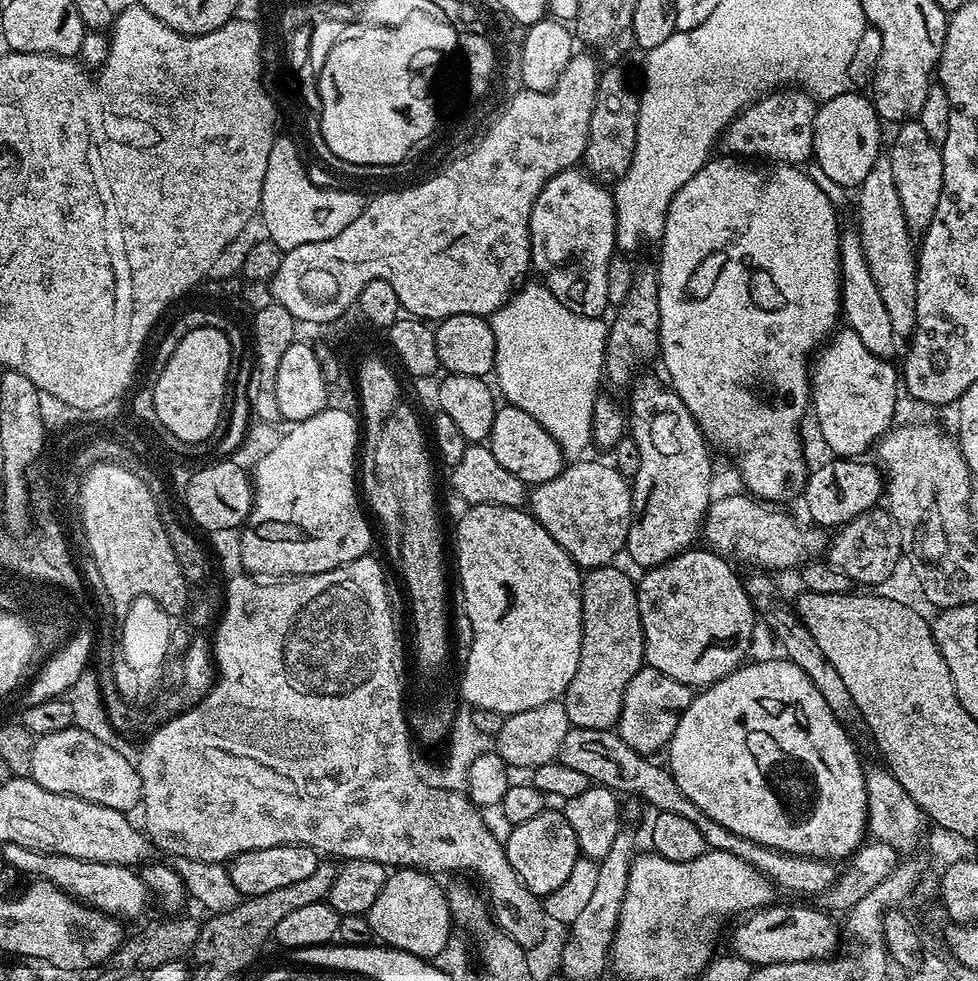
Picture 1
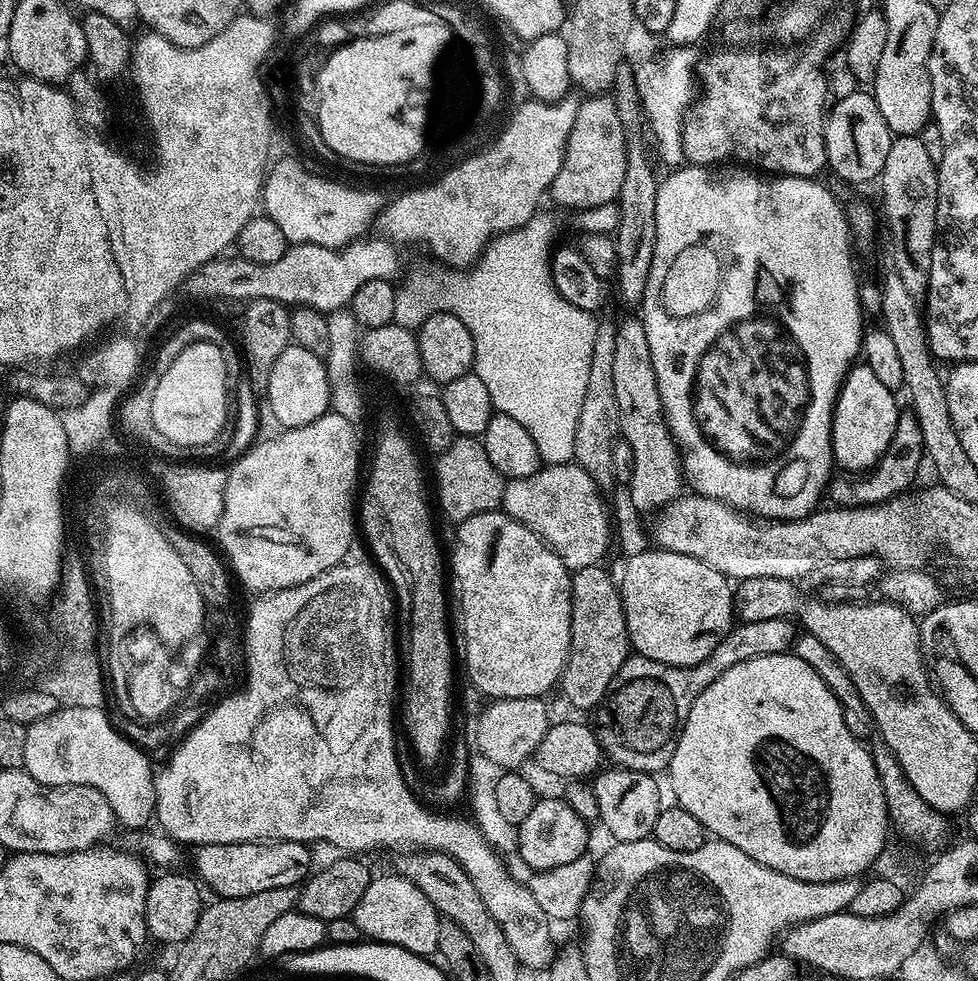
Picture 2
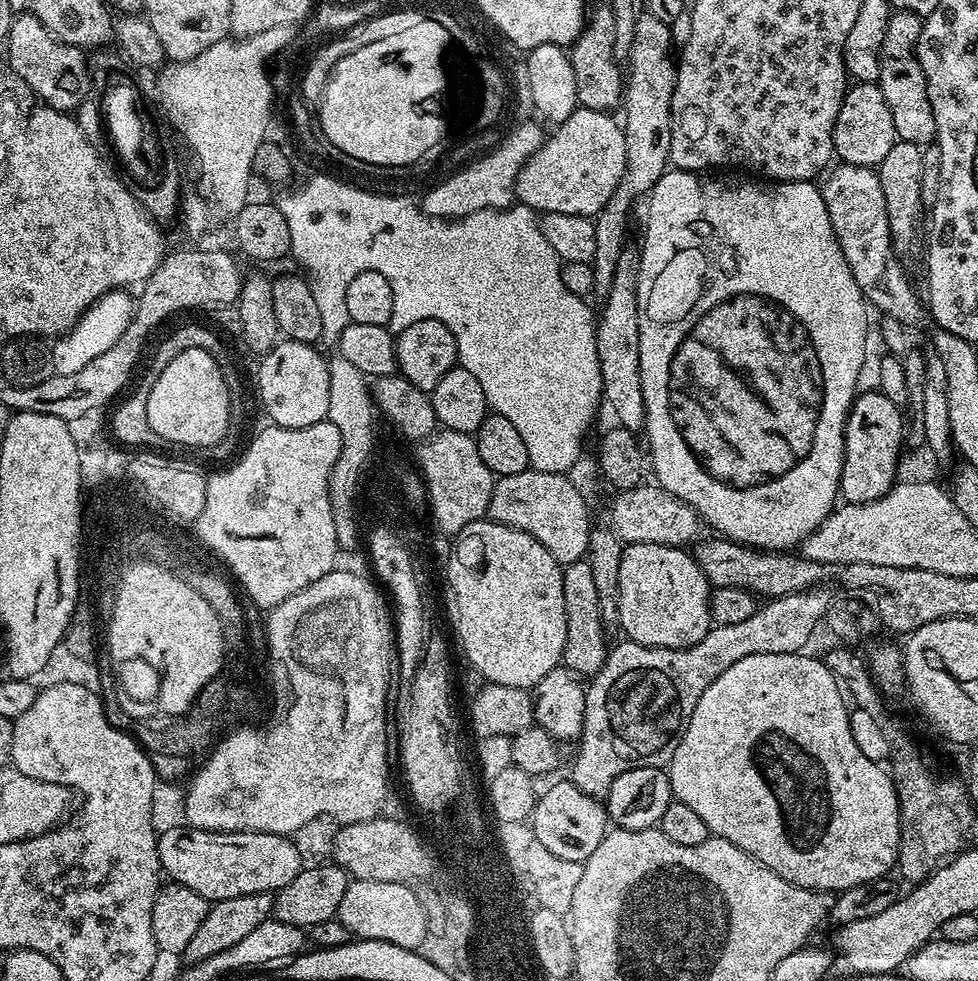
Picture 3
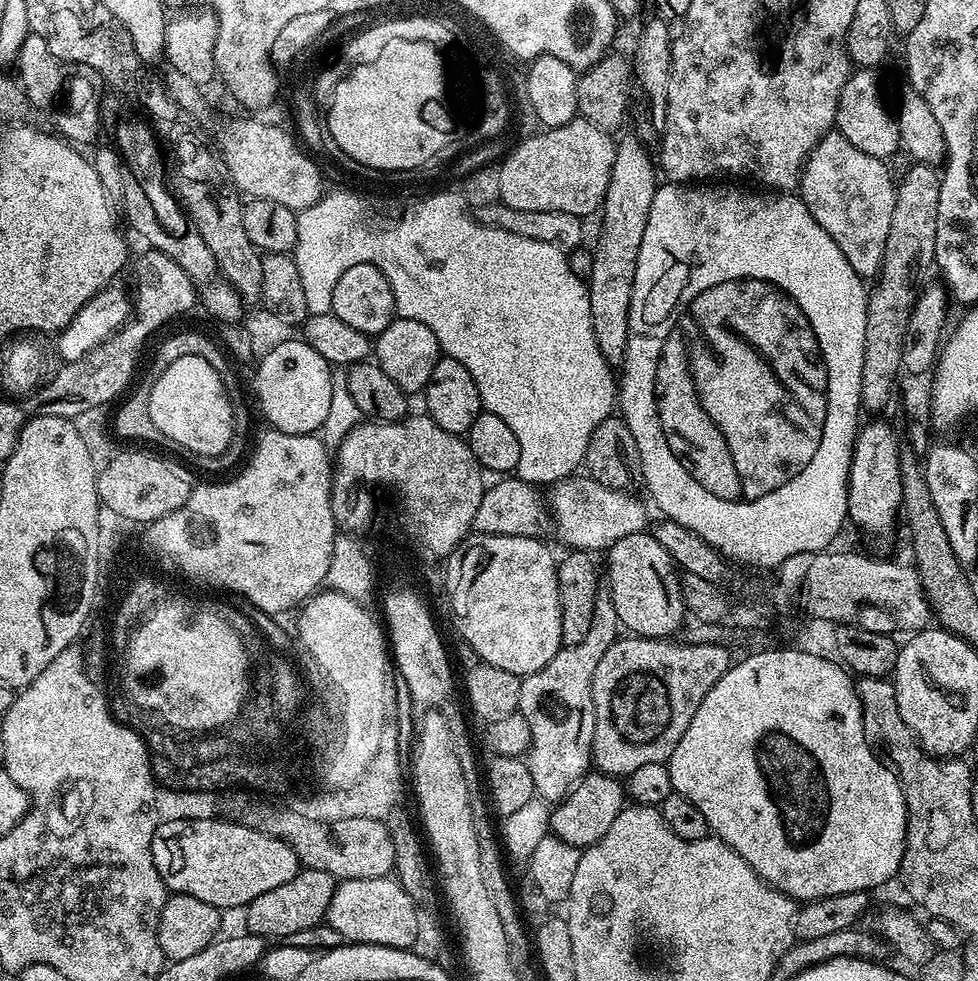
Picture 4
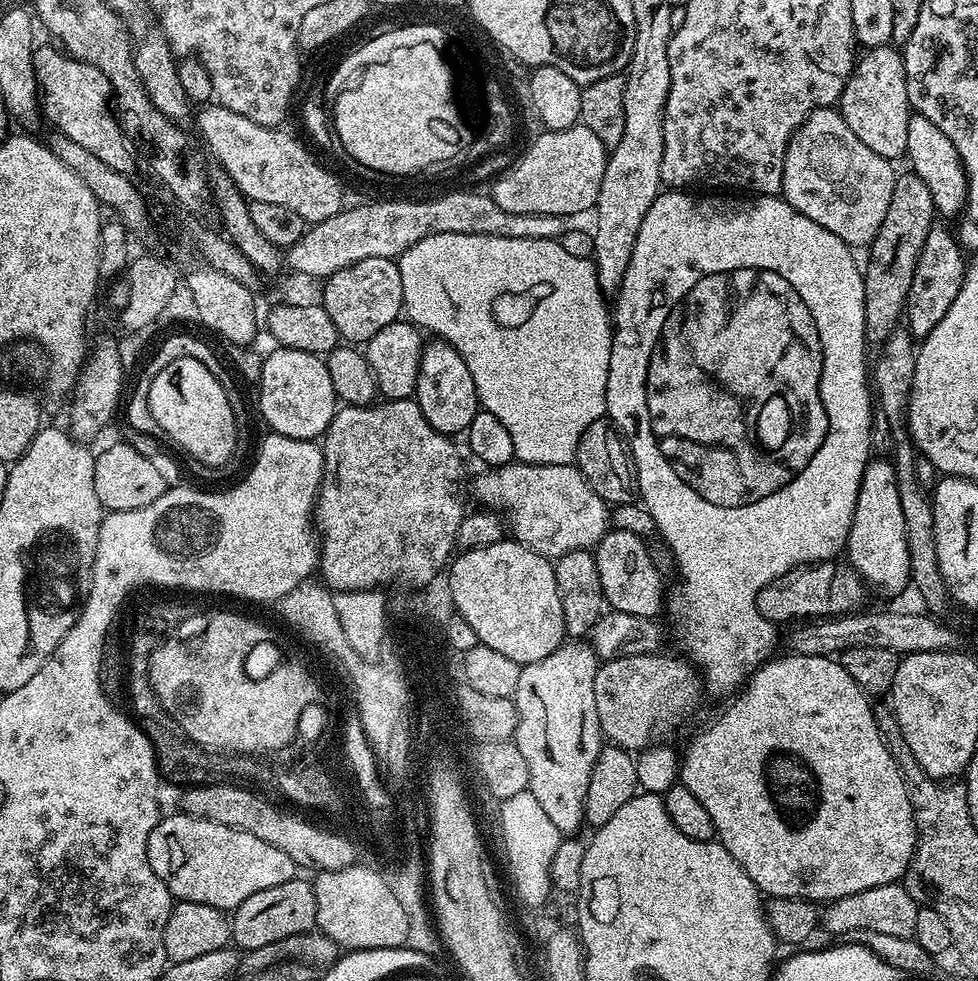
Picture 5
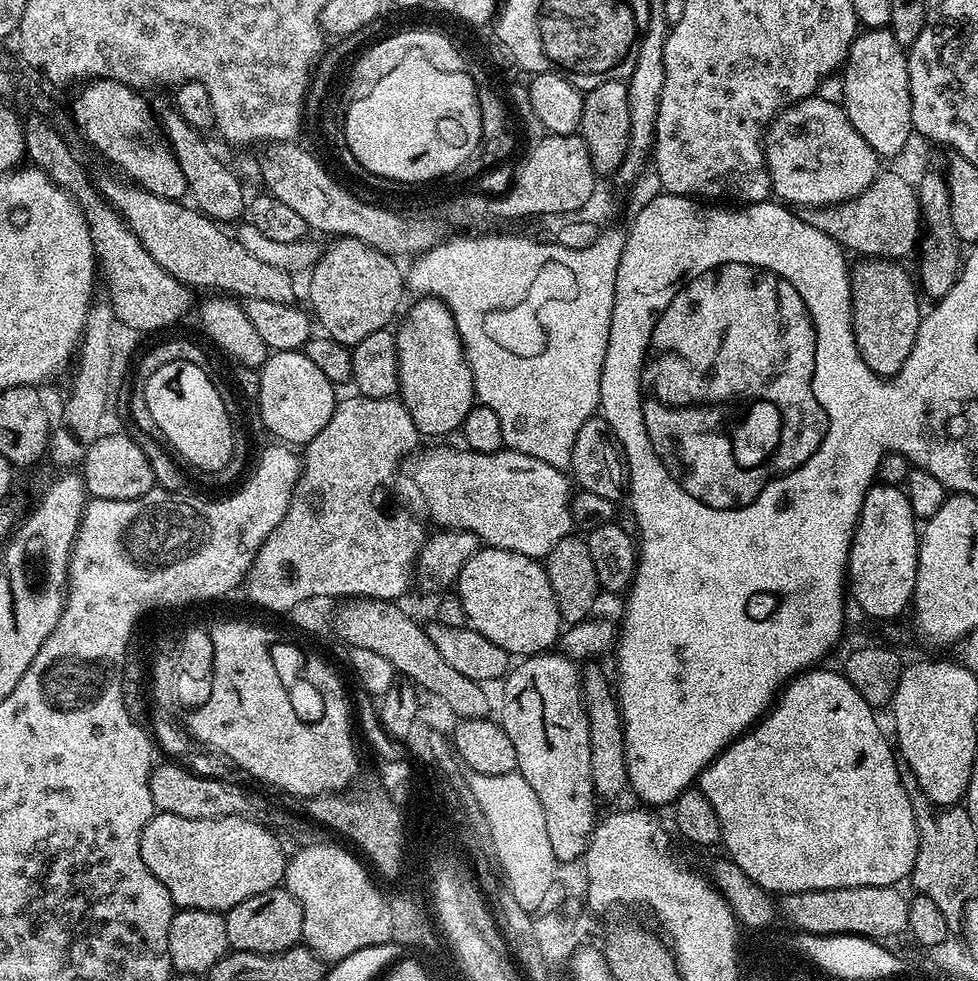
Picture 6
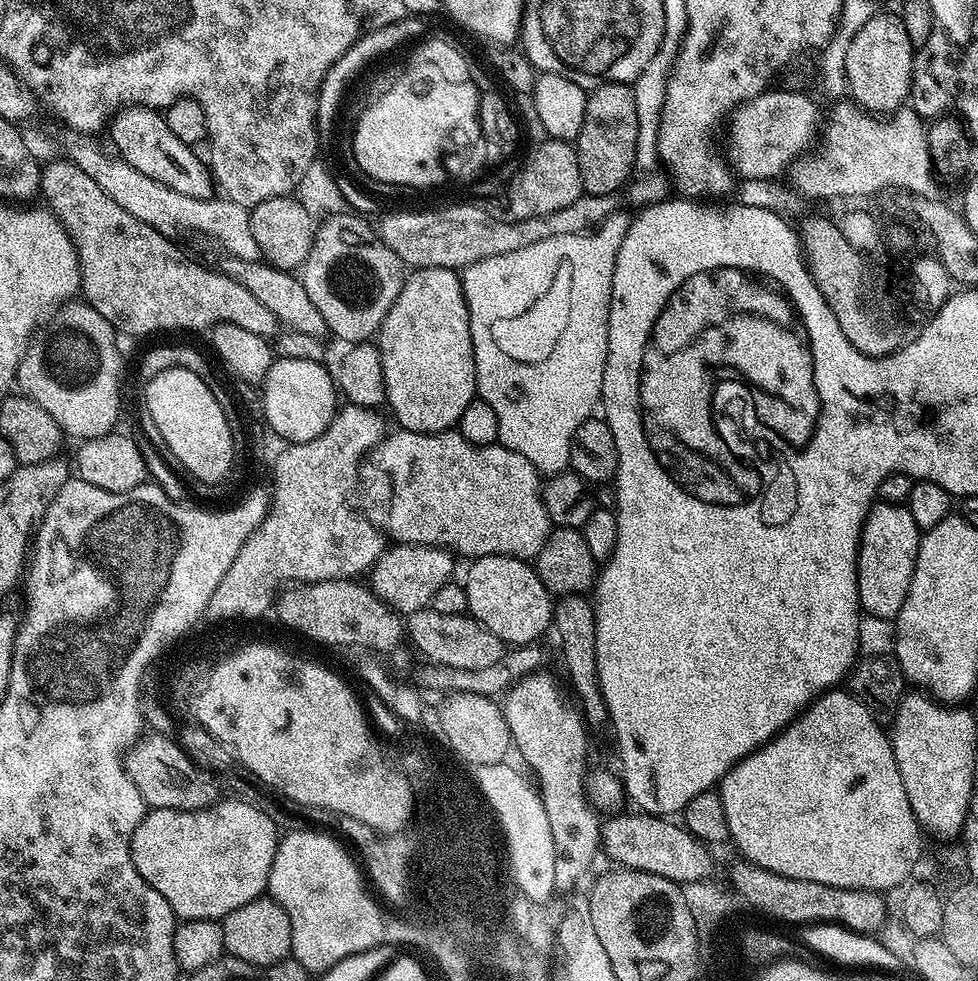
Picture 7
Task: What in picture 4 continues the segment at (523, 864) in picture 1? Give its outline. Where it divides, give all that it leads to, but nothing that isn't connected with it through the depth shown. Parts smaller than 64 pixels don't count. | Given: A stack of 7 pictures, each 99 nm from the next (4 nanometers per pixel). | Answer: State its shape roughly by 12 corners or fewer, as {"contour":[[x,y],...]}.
{"contour":[[589,771],[551,809],[550,832],[581,850],[626,807],[617,777]]}

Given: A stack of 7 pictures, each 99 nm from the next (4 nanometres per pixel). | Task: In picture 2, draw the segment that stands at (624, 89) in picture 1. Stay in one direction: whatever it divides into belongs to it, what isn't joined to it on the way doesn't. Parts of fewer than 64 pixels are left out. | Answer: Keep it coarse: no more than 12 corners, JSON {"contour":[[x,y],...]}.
{"contour":[[613,97],[580,105],[550,196],[613,203],[626,138]]}

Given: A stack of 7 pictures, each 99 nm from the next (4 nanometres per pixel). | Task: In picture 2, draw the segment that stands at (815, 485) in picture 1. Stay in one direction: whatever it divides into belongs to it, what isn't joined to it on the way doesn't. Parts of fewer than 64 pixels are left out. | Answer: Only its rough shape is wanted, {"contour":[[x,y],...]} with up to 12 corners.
{"contour":[[902,414],[886,453],[861,476],[829,481],[837,507],[903,495],[925,456],[921,424]]}

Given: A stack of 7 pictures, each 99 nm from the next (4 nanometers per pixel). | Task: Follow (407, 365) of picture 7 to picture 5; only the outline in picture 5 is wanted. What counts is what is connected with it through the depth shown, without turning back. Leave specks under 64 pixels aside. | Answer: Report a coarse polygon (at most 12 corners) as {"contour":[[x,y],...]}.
{"contour":[[425,343],[414,399],[426,422],[467,433],[474,378],[454,346]]}

